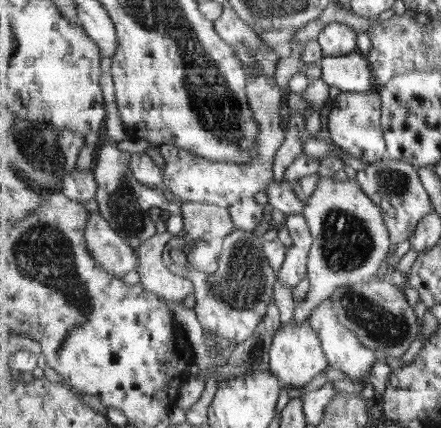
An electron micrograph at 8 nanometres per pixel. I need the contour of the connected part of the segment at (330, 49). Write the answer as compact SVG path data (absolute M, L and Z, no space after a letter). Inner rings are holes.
M333 21L320 30L318 43L327 56L344 56L358 52L356 46L356 32L350 26Z

